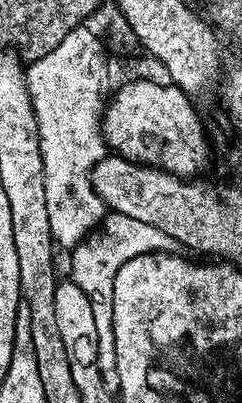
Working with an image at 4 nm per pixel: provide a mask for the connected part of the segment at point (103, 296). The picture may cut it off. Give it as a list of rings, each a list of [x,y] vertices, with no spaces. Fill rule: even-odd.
[[[113,212],[106,214],[100,226],[114,238],[120,237],[126,229],[130,229],[130,235],[127,238],[118,238],[115,242],[109,242],[108,239],[100,238],[100,236],[90,236],[90,250],[82,250],[82,254],[78,254],[78,262],[72,258],[69,259],[68,274],[70,278],[78,274],[78,278],[86,278],[86,282],[90,282],[88,300],[92,300],[92,313],[96,315],[99,335],[110,336],[114,333],[112,328],[112,304],[114,303],[112,292],[114,291],[116,272],[128,258],[134,258],[138,254],[151,253],[155,249],[156,234],[148,224],[140,224],[140,220],[123,218],[121,214]]]

